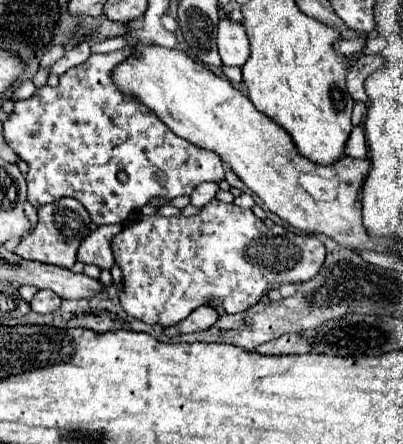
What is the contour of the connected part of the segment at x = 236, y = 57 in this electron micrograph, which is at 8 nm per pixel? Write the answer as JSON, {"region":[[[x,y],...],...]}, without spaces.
{"region":[[[222,18],[218,24],[218,50],[226,66],[244,66],[250,56],[248,36],[242,22],[232,18]]]}

